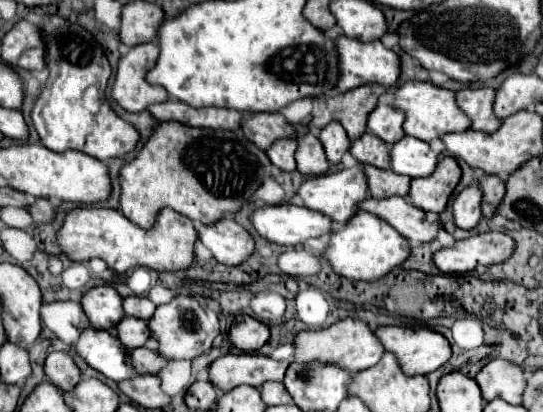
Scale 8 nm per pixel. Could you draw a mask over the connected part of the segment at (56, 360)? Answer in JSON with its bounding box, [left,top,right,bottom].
[45,351,81,391]

